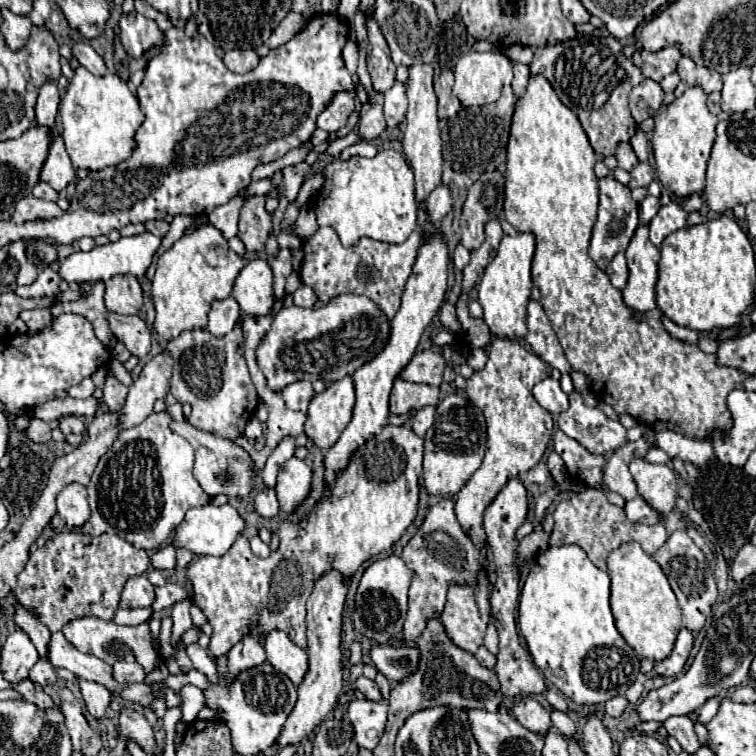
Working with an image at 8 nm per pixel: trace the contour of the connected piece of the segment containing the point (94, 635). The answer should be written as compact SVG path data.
M77 618L77 620L67 622L61 632L79 652L107 660L107 664L113 664L117 660L139 662L145 668L145 672L151 672L161 662L161 658L153 646L147 622L143 622L139 626L119 626L115 622L105 622L99 618Z

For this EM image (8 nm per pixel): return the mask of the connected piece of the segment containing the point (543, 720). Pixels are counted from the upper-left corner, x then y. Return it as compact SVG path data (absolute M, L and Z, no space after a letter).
M525 698L525 700L521 700L519 704L515 704L513 706L513 716L515 716L515 720L521 724L521 726L525 726L527 730L531 730L531 732L535 732L535 734L547 734L549 732L549 728L553 726L551 724L551 718L549 718L549 712L539 704L539 702L535 702L535 700L531 700L531 698Z

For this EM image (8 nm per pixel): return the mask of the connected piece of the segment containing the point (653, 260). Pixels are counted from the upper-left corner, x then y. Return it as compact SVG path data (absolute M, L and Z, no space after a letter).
M637 228L631 238L629 248L625 250L629 266L629 282L623 290L623 300L635 312L655 310L655 284L657 284L657 264L659 248L649 240L647 228Z

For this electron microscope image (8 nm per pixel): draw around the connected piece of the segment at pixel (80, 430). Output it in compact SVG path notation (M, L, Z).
M63 416L61 420L59 420L59 428L61 428L61 432L67 436L67 434L85 434L85 424L83 424L83 420L81 418L77 418L77 416Z

